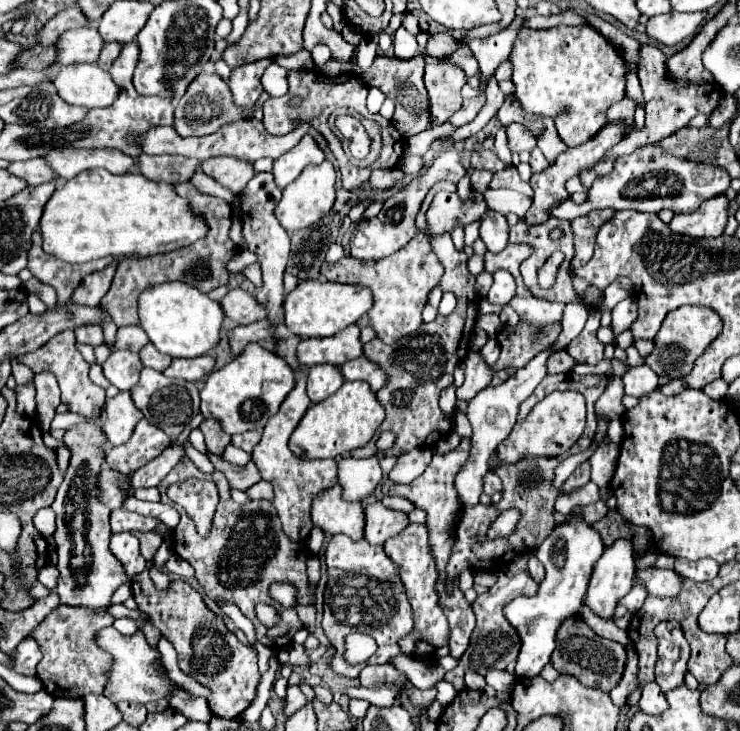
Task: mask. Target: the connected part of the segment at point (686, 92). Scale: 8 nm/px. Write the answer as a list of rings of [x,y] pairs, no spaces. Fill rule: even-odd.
[[[644,45],[640,49],[640,63],[638,63],[638,79],[642,85],[642,93],[644,93],[644,101],[646,101],[646,125],[638,131],[632,131],[630,135],[626,135],[614,149],[610,149],[610,153],[606,157],[620,157],[626,153],[632,153],[636,147],[648,145],[648,143],[656,143],[662,137],[668,137],[670,133],[686,127],[690,123],[690,119],[698,113],[710,115],[712,109],[718,105],[718,99],[722,97],[722,89],[714,83],[706,83],[706,85],[688,85],[684,89],[672,89],[666,79],[666,71],[664,65],[666,55],[654,47],[654,45]]]

